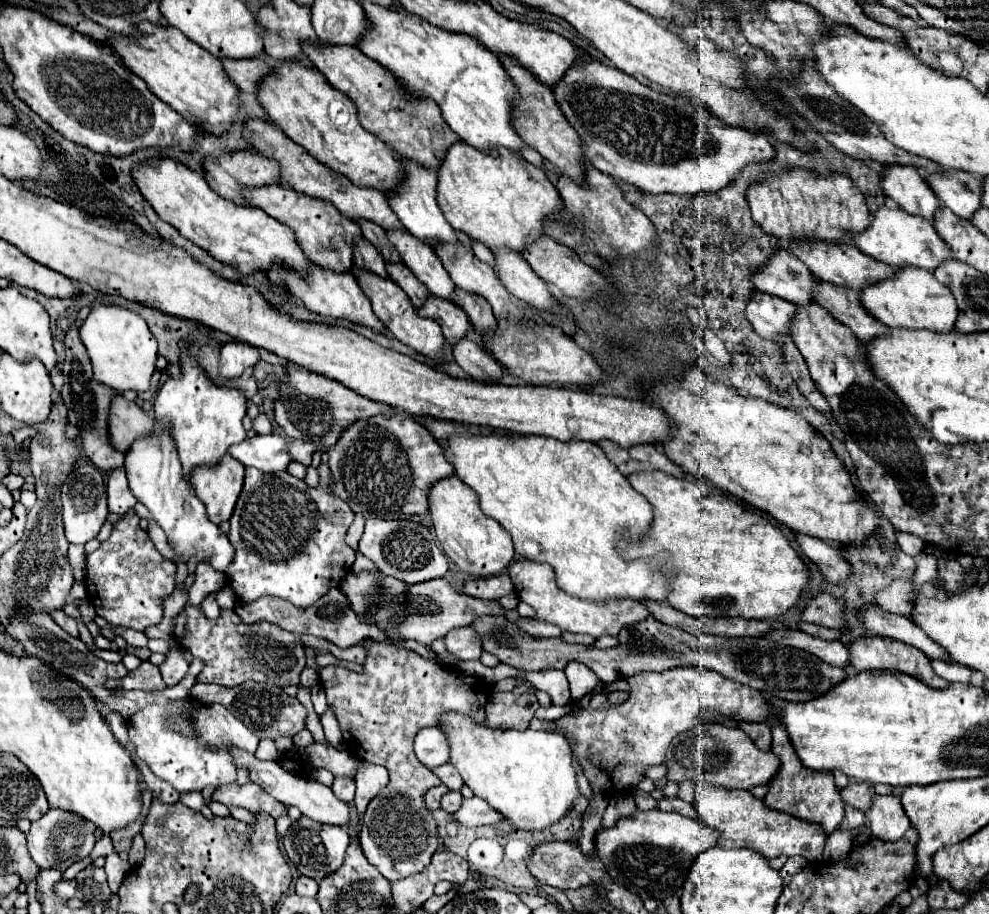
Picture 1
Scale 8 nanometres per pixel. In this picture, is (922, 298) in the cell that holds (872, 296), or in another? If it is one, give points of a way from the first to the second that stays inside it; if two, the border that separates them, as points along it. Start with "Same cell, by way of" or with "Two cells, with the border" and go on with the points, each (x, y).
Same cell, by way of (918, 299)

